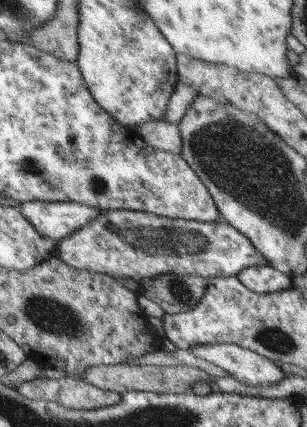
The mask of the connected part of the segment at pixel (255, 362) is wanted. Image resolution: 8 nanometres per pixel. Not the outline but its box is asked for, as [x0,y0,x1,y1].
[189,344,290,386]

